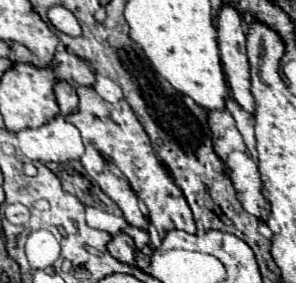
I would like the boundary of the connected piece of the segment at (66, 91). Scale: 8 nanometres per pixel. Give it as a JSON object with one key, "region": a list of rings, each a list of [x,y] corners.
{"region":[[[55,80],[53,90],[55,90],[55,98],[57,98],[57,104],[63,114],[71,114],[77,110],[77,96],[75,96],[75,90],[69,82]]]}

